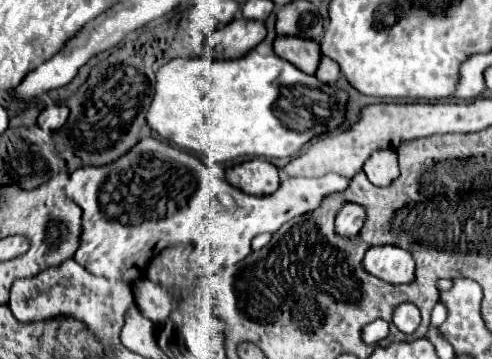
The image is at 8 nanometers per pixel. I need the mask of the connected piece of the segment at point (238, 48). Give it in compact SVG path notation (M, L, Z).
M232 20L222 30L214 32L216 44L222 44L222 52L248 52L260 44L266 36L266 26L260 20Z

